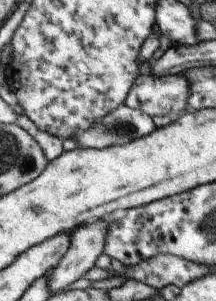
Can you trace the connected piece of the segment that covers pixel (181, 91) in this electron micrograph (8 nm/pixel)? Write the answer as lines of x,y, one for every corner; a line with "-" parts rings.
152,58
149,61
143,61
138,64
138,77
134,80
131,90
124,98
124,105
140,110
150,117
155,115
167,116
167,114
181,116
185,110
188,110
187,99
191,94
190,82
181,73
165,76
152,75
150,62
153,62

